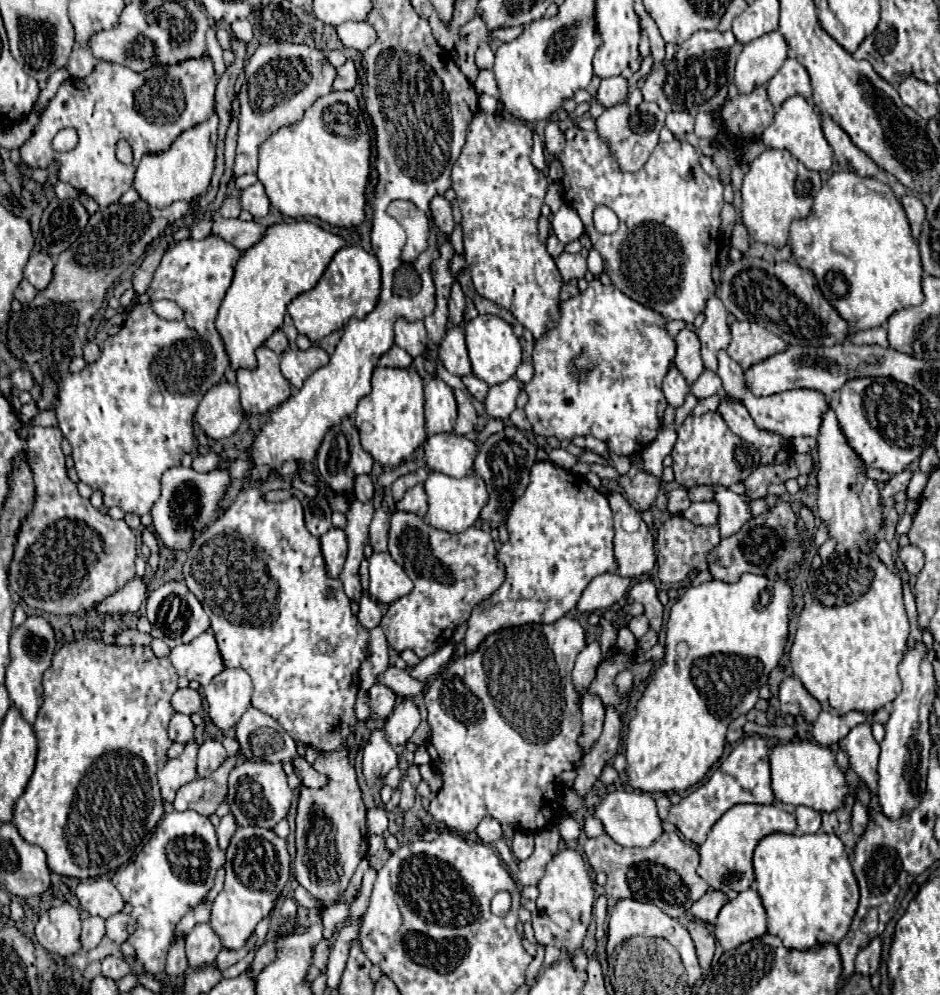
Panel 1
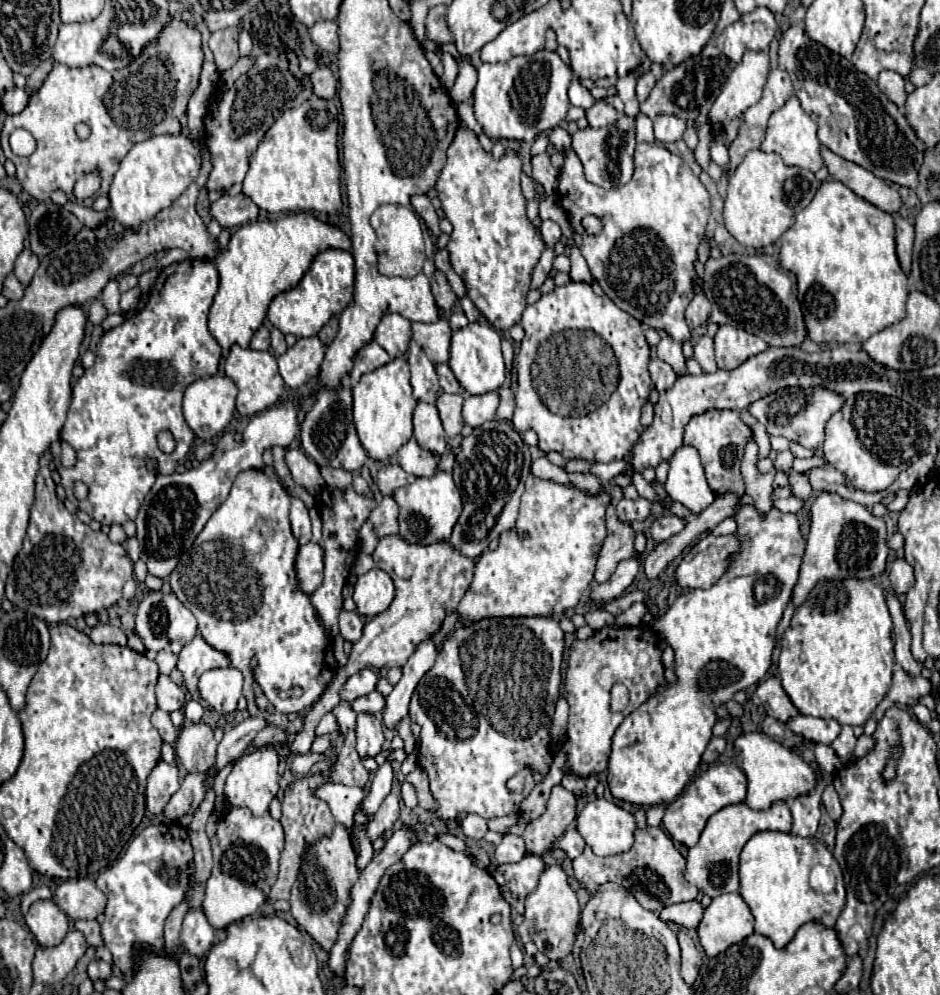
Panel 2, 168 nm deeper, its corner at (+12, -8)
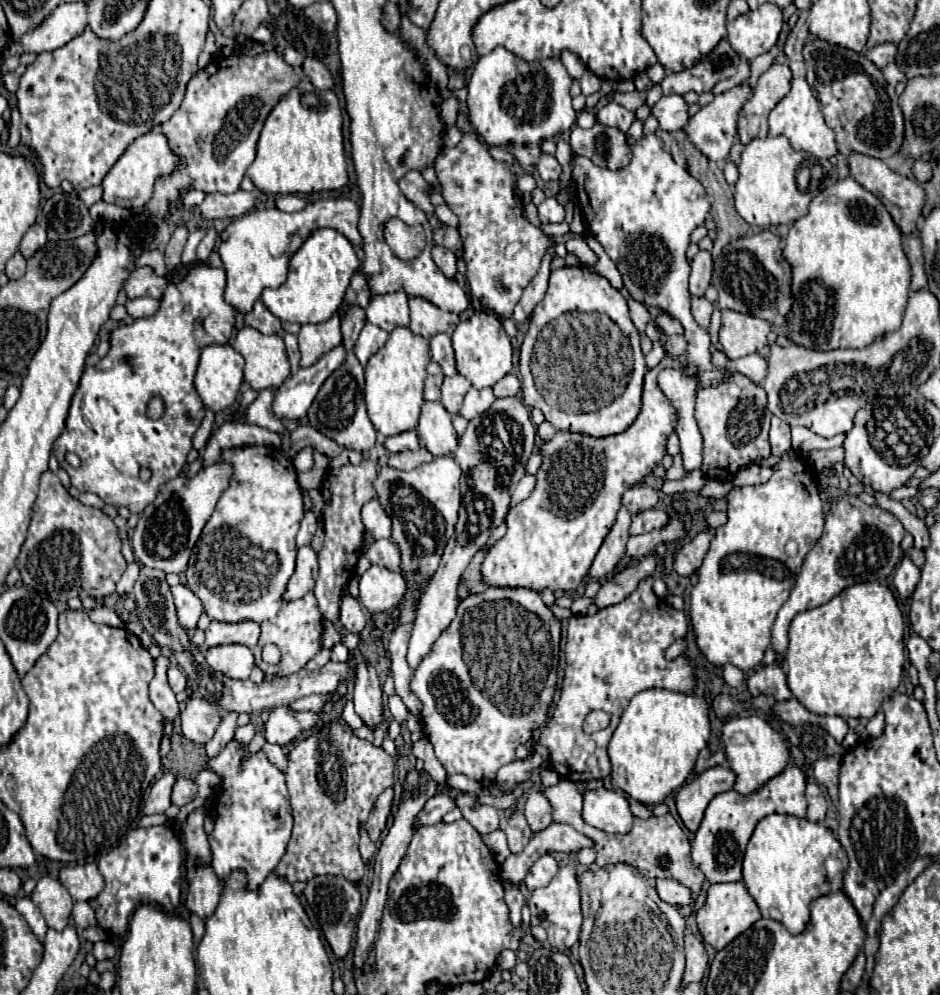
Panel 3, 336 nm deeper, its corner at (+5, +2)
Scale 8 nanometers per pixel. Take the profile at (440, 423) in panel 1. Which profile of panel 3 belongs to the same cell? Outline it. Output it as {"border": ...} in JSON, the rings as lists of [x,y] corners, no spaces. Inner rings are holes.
{"border":[[[424,402],[418,426],[420,442],[434,456],[450,456],[458,446],[452,418],[440,402]]]}

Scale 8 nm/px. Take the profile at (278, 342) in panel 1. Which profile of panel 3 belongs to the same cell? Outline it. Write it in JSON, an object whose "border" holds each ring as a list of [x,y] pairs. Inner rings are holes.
{"border":[[[262,300],[254,304],[254,310],[244,316],[246,326],[262,332],[262,334],[278,334],[282,330],[282,322],[264,306]]]}

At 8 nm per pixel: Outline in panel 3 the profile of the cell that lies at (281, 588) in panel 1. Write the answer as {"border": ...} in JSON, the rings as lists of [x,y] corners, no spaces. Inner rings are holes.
{"border":[[[242,446],[242,448],[230,448],[222,452],[224,460],[230,460],[234,464],[234,476],[228,486],[228,490],[220,496],[214,514],[206,522],[186,568],[186,580],[188,588],[202,600],[204,612],[210,620],[226,622],[226,624],[240,624],[246,620],[252,620],[260,626],[260,640],[252,648],[252,654],[256,658],[256,666],[264,672],[264,676],[270,678],[270,672],[276,678],[290,676],[298,670],[302,670],[322,648],[322,614],[318,612],[318,604],[314,594],[306,594],[300,600],[286,602],[284,592],[286,584],[294,572],[294,560],[296,560],[296,534],[298,524],[302,520],[302,490],[296,480],[296,472],[292,462],[284,456],[284,452],[276,450],[274,446]],[[266,644],[276,644],[282,658],[280,664],[266,664],[262,660],[262,648]]]}

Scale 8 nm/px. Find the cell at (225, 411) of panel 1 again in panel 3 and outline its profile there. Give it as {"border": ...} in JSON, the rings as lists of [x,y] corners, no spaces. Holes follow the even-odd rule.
{"border":[[[206,346],[194,378],[194,388],[204,408],[214,414],[230,408],[242,386],[244,360],[232,346]]]}

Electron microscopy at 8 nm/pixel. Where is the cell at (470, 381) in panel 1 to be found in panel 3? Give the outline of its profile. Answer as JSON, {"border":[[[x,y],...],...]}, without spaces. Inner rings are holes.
{"border":[[[438,334],[430,338],[430,354],[432,358],[440,364],[442,372],[446,376],[456,376],[456,358],[454,358],[454,348],[452,348],[452,340],[446,334]]]}

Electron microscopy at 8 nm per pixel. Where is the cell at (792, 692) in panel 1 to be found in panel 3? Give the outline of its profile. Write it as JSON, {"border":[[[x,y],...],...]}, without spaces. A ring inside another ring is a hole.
{"border":[[[780,664],[762,666],[760,670],[756,670],[748,678],[748,688],[750,688],[752,696],[766,694],[766,696],[776,698],[778,702],[792,698],[792,692],[788,690],[788,684],[786,684],[786,674]]]}

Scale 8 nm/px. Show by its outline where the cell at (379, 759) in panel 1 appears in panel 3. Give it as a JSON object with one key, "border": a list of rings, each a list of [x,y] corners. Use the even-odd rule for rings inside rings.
{"border":[[[358,662],[354,676],[354,708],[364,724],[376,730],[384,722],[384,698],[376,670],[368,662]]]}

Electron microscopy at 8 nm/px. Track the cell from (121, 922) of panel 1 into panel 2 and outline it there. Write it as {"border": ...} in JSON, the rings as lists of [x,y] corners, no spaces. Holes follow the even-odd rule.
{"border":[[[77,920],[75,928],[85,936],[85,942],[89,946],[99,946],[101,942],[101,926],[97,920]]]}

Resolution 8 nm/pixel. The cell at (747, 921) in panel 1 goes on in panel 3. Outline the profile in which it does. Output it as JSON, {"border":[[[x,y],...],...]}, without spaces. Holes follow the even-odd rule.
{"border":[[[732,882],[732,884],[712,884],[706,894],[706,904],[696,912],[696,922],[702,932],[704,942],[714,946],[716,950],[722,950],[726,944],[730,944],[736,936],[746,932],[758,918],[760,910],[754,902],[754,898],[748,894],[744,882]]]}

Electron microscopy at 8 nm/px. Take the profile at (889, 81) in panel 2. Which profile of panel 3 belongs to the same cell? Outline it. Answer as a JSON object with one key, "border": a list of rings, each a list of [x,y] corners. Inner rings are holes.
{"border":[[[880,44],[878,48],[868,50],[866,56],[868,56],[868,60],[872,60],[878,68],[886,68],[886,64],[894,62],[894,58],[896,58],[896,46],[894,46],[894,44]]]}

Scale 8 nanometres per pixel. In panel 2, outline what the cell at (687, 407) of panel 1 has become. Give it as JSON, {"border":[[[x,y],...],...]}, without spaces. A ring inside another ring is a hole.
{"border":[[[663,336],[663,338],[661,338],[661,342],[657,344],[657,356],[659,356],[661,360],[665,360],[667,364],[671,364],[673,370],[675,370],[679,376],[687,372],[687,370],[685,370],[685,356],[683,356],[683,352],[681,352],[681,344],[675,342],[673,338],[669,338],[669,336]]]}

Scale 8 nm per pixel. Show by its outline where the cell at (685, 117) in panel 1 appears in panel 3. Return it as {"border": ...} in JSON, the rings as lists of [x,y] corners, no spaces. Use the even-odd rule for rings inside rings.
{"border":[[[674,94],[674,96],[662,96],[654,104],[652,114],[656,116],[660,128],[666,130],[666,132],[682,130],[688,124],[688,120],[690,120],[690,116],[688,116],[688,104],[678,94]]]}

